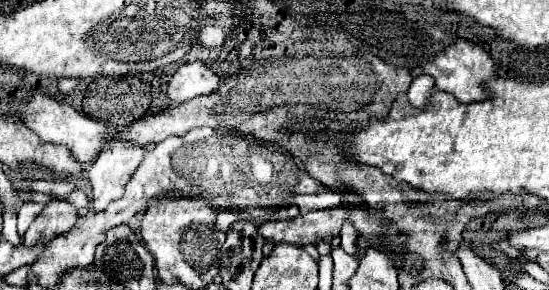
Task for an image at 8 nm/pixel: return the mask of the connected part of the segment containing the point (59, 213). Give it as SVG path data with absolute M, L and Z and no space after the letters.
M52 198L42 206L42 212L32 220L30 228L24 234L24 244L34 246L40 236L52 240L58 234L64 234L76 224L78 212L72 202L62 198Z

